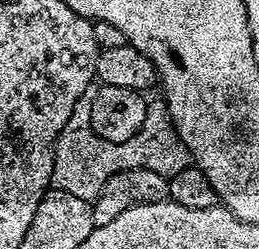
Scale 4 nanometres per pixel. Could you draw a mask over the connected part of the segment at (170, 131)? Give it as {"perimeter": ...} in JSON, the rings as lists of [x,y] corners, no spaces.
{"perimeter":[[[164,100],[148,101],[146,119],[142,127],[129,141],[122,143],[102,139],[92,130],[91,110],[92,106],[88,101],[84,101],[84,105],[80,105],[80,113],[72,113],[66,127],[58,135],[52,164],[51,188],[70,191],[70,195],[78,195],[78,199],[91,203],[96,200],[102,187],[106,187],[106,179],[110,179],[110,175],[118,175],[118,171],[149,169],[169,178],[178,171],[189,168],[188,147],[186,143],[182,143]]]}

